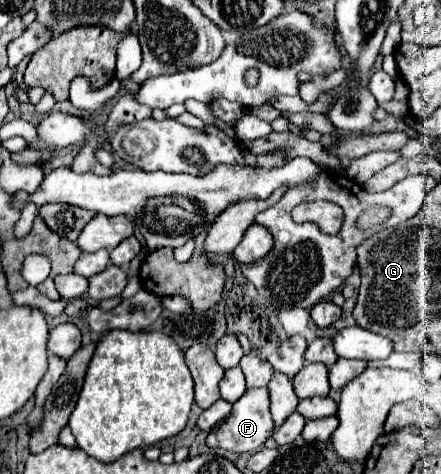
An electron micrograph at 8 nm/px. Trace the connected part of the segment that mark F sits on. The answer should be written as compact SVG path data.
M250 388L244 392L244 396L232 404L230 416L218 424L206 438L208 448L224 448L230 452L256 452L268 436L274 432L274 422L270 416L270 400L268 400L268 388Z

